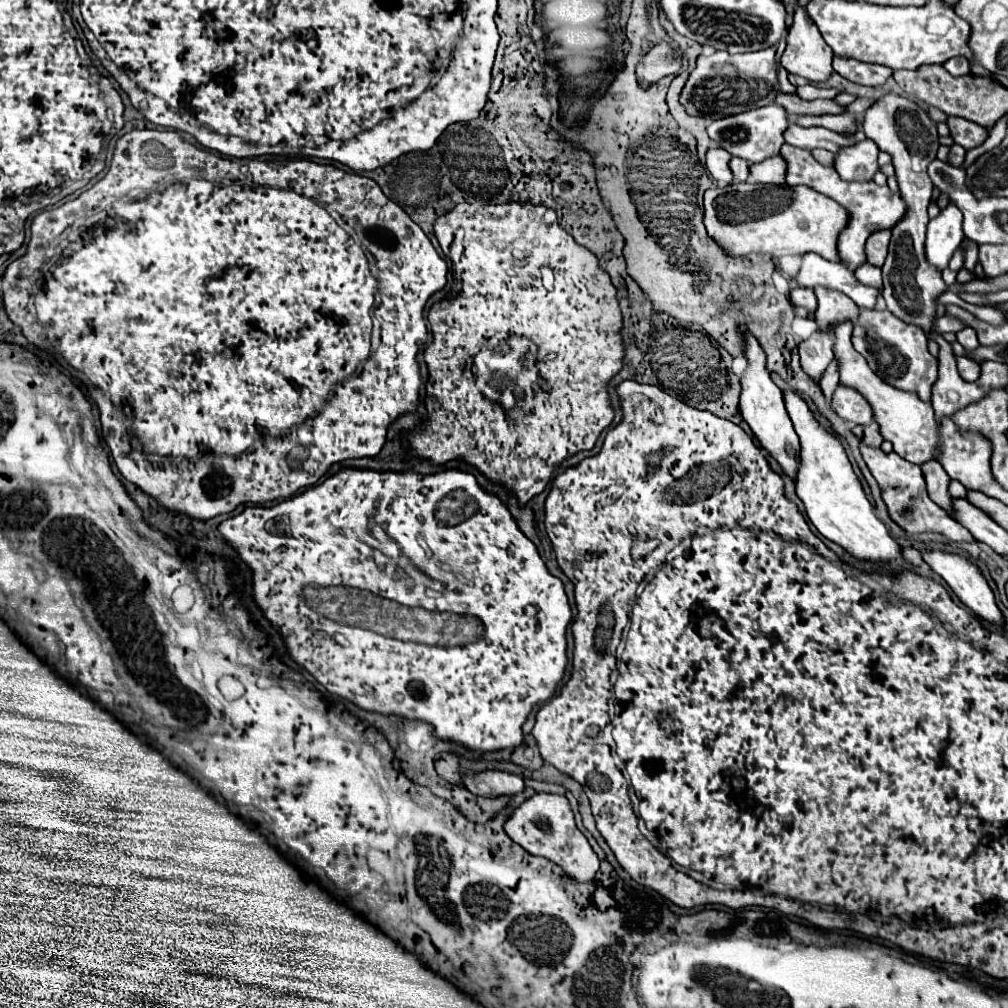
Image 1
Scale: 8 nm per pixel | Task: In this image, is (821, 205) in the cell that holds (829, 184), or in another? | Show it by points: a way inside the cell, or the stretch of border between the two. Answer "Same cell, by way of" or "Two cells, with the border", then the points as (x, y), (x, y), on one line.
Two cells, with the border (800, 185), (807, 185), (823, 193), (826, 197), (834, 199), (834, 201), (837, 201), (842, 207), (846, 208), (848, 214)

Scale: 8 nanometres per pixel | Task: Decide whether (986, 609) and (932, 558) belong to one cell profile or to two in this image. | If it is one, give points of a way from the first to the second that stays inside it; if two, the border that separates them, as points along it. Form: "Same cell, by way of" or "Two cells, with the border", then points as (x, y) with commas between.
Same cell, by way of (979, 609), (967, 588)

